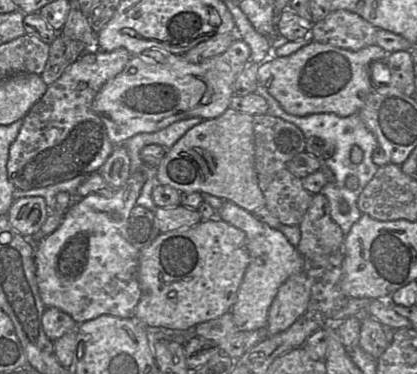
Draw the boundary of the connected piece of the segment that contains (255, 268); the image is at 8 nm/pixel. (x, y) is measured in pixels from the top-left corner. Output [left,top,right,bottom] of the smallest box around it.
[216,201,307,331]

